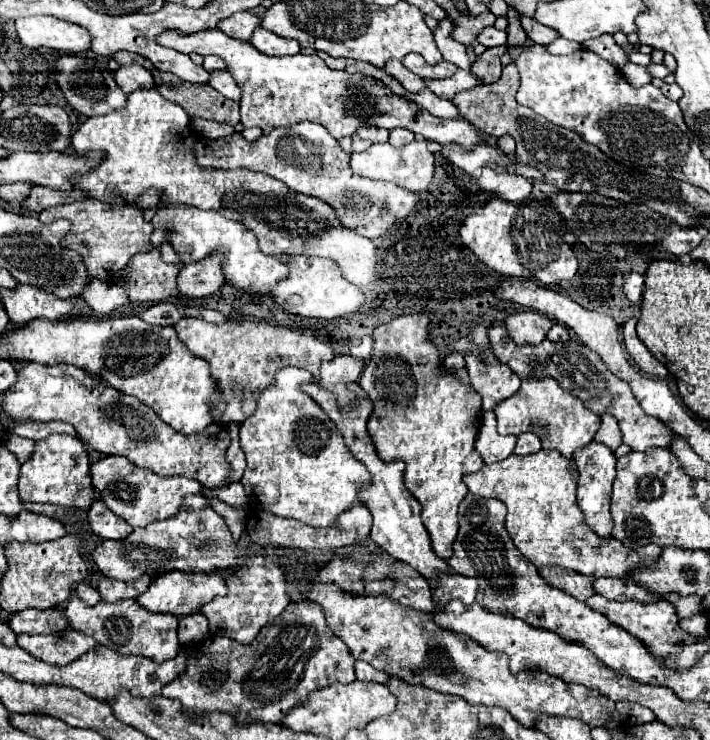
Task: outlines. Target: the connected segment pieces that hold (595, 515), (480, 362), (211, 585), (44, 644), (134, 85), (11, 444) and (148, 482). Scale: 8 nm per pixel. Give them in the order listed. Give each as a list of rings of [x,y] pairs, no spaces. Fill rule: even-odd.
[[[592,441],[586,447],[582,447],[582,451],[574,453],[574,461],[578,463],[578,505],[584,513],[586,523],[600,535],[600,537],[608,537],[612,531],[612,517],[610,517],[610,493],[612,493],[612,483],[616,479],[616,457],[614,453],[598,443]]]
[[[476,323],[470,331],[470,341],[480,347],[480,353],[466,351],[466,371],[470,377],[470,385],[474,391],[482,397],[482,409],[492,411],[496,403],[502,399],[514,395],[520,387],[518,375],[510,371],[504,363],[498,363],[494,359],[494,353],[490,351],[490,341],[486,339],[486,325]]]
[[[172,571],[170,575],[160,575],[150,583],[148,591],[140,595],[140,605],[152,613],[172,613],[176,617],[186,617],[190,613],[198,613],[208,601],[222,595],[226,595],[226,581],[218,571],[214,575],[182,575],[180,571]]]
[[[74,629],[52,635],[18,635],[16,641],[32,657],[52,665],[72,663],[74,659],[78,659],[96,645],[92,637],[82,635]]]
[[[122,65],[114,77],[116,77],[118,87],[126,95],[130,95],[138,89],[152,89],[154,87],[154,79],[152,79],[150,71],[146,71],[142,65]]]
[[[8,435],[6,437],[6,449],[10,453],[14,453],[20,463],[24,463],[32,455],[32,451],[34,451],[34,441],[18,437],[18,435]]]
[[[102,457],[92,465],[92,485],[96,487],[100,499],[106,507],[122,517],[132,527],[150,525],[156,519],[166,519],[178,513],[182,497],[188,493],[200,493],[202,485],[186,477],[160,477],[148,469],[132,465],[126,457]]]

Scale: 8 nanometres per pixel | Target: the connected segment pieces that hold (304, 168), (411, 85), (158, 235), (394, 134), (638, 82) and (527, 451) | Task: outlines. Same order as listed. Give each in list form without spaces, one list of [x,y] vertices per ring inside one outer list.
[[[302,121],[298,125],[274,129],[252,143],[240,137],[240,133],[232,133],[222,139],[198,139],[192,151],[200,167],[248,167],[252,171],[262,171],[282,181],[288,189],[294,189],[296,193],[322,199],[324,203],[334,207],[338,221],[344,227],[358,231],[358,235],[362,237],[380,237],[394,225],[394,221],[406,219],[416,211],[416,193],[400,189],[394,183],[372,181],[356,175],[350,167],[350,153],[346,153],[322,125],[312,121]]]
[[[392,59],[392,61],[386,63],[382,69],[384,69],[388,75],[392,75],[392,77],[394,77],[406,91],[410,91],[410,93],[418,93],[418,91],[426,89],[424,81],[422,81],[418,75],[410,73],[410,71],[402,65],[402,61],[398,61],[398,59]]]
[[[164,205],[156,211],[152,223],[154,223],[152,245],[160,247],[162,243],[170,243],[174,251],[180,255],[182,263],[200,261],[216,253],[216,249],[220,247],[226,249],[224,275],[226,275],[226,281],[238,289],[256,291],[270,297],[270,287],[288,275],[288,267],[282,261],[278,261],[272,255],[264,255],[258,249],[256,235],[244,223],[226,219],[218,211],[202,211],[190,205],[172,205],[172,207]]]
[[[392,129],[390,131],[390,143],[394,147],[406,145],[406,143],[412,143],[412,141],[414,141],[414,133],[412,131],[406,131],[406,129]]]
[[[626,63],[622,67],[622,75],[634,87],[642,87],[642,85],[648,85],[652,81],[648,67],[640,67],[640,65],[634,65],[634,63]]]
[[[522,433],[522,435],[518,435],[518,443],[516,443],[514,453],[516,455],[534,455],[540,449],[542,449],[540,439],[534,433]]]

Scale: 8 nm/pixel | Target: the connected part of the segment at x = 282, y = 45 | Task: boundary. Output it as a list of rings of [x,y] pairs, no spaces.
[[[258,27],[250,39],[250,43],[266,53],[266,55],[276,55],[276,57],[284,57],[284,55],[296,55],[300,53],[300,45],[294,39],[282,39],[270,31],[266,31],[264,27]]]

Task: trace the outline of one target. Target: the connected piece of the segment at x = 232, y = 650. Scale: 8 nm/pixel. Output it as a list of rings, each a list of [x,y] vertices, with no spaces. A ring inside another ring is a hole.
[[[290,603],[282,615],[272,619],[254,643],[242,645],[226,637],[208,637],[190,651],[190,667],[162,689],[164,697],[180,699],[188,715],[206,711],[224,711],[238,721],[260,719],[264,723],[280,723],[280,719],[298,703],[308,699],[310,691],[332,683],[352,683],[354,657],[340,637],[336,637],[322,609],[312,603]],[[300,655],[310,655],[300,673]]]

